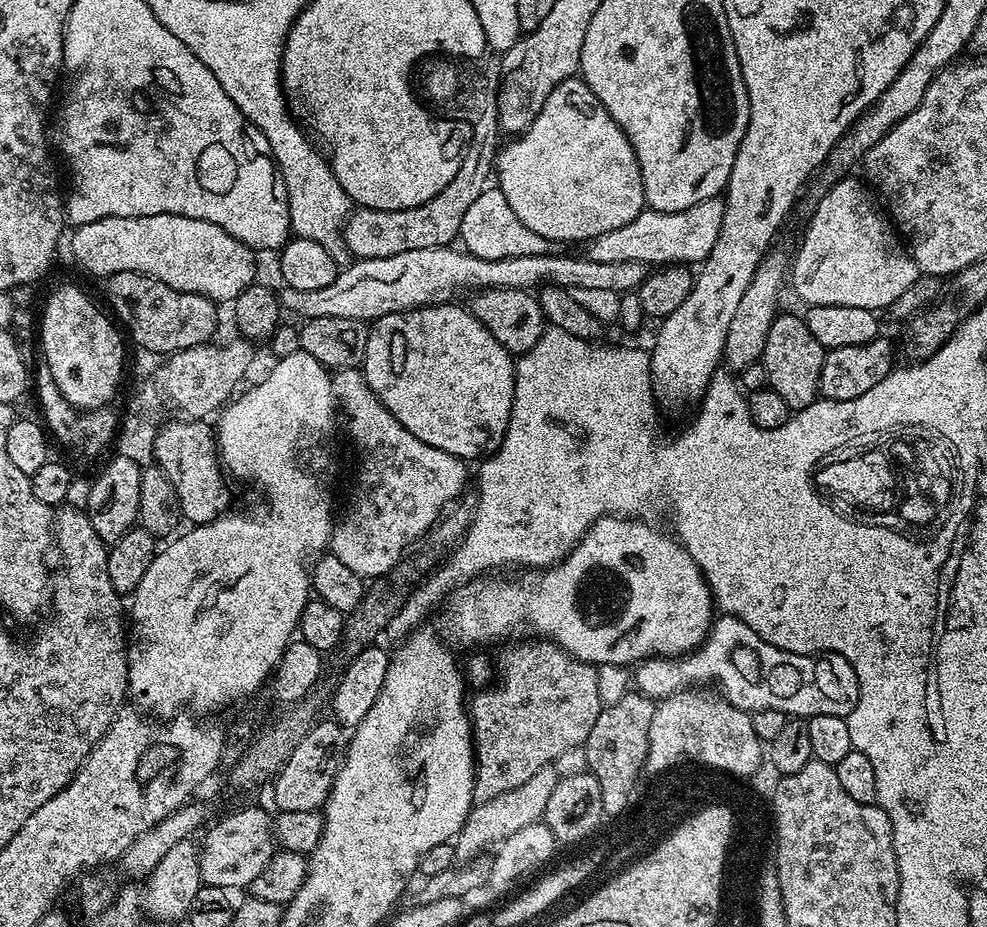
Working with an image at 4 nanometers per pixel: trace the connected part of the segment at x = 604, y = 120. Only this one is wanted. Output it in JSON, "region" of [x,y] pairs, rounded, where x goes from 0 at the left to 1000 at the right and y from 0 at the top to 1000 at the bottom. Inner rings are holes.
{"region":[[[581,84],[565,88],[565,93],[561,93],[561,97],[557,97],[557,106],[553,106],[545,127],[541,127],[541,132],[535,139],[516,151],[519,152],[512,160],[510,156],[506,161],[501,178],[501,190],[504,195],[507,193],[505,202],[509,209],[513,211],[513,217],[517,218],[517,223],[521,227],[521,231],[542,252],[547,252],[550,257],[566,261],[573,261],[573,259],[598,261],[604,255],[614,252],[618,248],[626,248],[626,244],[634,244],[638,239],[642,239],[642,235],[646,235],[646,231],[653,228],[652,202],[650,201],[650,188],[648,187],[644,163],[640,161],[636,147],[626,136],[626,132],[622,132],[622,127],[608,112],[608,107],[604,105],[602,97],[598,95],[591,84]]]}

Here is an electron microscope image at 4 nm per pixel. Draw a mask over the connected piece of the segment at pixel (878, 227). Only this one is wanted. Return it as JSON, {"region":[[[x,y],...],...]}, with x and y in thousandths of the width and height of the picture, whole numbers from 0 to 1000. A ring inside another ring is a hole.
{"region":[[[855,190],[848,193],[848,195],[837,205],[839,206],[838,209],[832,214],[819,242],[819,246],[815,252],[815,257],[811,263],[806,278],[805,280],[802,280],[800,289],[800,304],[801,306],[803,304],[807,317],[817,326],[816,329],[853,329],[875,332],[890,337],[893,335],[892,332],[899,333],[900,331],[903,331],[903,328],[906,327],[910,320],[916,317],[918,313],[920,313],[922,309],[931,301],[932,292],[924,278],[923,273],[915,263],[913,256],[909,252],[907,243],[904,242],[901,232],[897,229],[893,219],[889,216],[887,208],[873,194],[871,196],[869,193],[861,191],[862,190]]]}

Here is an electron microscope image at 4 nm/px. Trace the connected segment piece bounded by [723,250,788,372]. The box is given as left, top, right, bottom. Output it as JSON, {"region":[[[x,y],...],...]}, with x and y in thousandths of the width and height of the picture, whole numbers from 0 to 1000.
{"region":[[[779,270],[772,278],[770,286],[764,293],[764,300],[756,315],[752,317],[752,323],[748,326],[747,338],[744,339],[743,346],[736,358],[736,373],[734,374],[733,392],[742,401],[749,401],[767,392],[774,383],[776,373],[776,360],[780,360],[780,352],[788,340],[786,326],[790,321],[790,310],[796,306],[798,293],[798,280],[787,270]]]}

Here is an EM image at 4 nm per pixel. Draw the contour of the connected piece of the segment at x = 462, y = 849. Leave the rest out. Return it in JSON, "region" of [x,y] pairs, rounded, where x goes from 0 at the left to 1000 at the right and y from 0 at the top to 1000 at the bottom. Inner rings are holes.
{"region":[[[556,826],[545,831],[535,843],[529,844],[529,848],[521,848],[521,852],[513,852],[513,857],[505,857],[505,861],[496,861],[496,865],[482,867],[475,876],[472,887],[466,893],[466,899],[460,903],[462,927],[466,930],[478,930],[493,910],[503,913],[508,907],[516,904],[529,891],[546,886],[551,879],[553,867],[557,864],[557,857],[564,846],[565,833],[562,827]]]}

